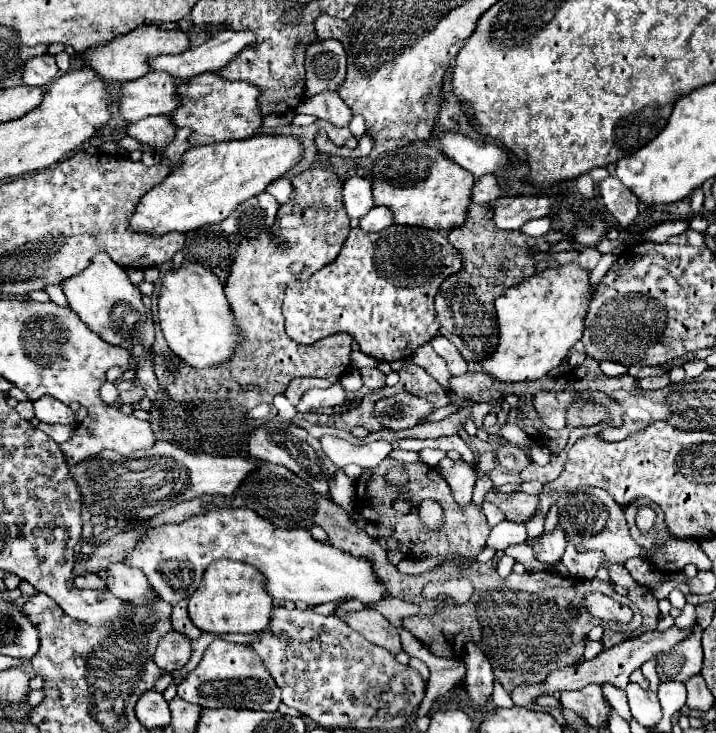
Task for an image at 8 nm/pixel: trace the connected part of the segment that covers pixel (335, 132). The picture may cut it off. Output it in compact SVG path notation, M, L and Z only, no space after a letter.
M317 120L317 122L319 122L319 128L325 128L325 130L327 130L329 138L331 138L331 142L333 142L335 146L345 146L345 142L353 136L349 128L335 128L335 126L331 126L331 124L325 124L325 120Z

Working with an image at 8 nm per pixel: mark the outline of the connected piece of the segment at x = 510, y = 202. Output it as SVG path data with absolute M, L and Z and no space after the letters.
M503 196L495 200L493 222L503 230L521 230L533 218L549 216L551 208L561 202L561 196Z

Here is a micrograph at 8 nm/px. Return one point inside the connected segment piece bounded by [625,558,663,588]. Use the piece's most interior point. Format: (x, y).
(641, 571)

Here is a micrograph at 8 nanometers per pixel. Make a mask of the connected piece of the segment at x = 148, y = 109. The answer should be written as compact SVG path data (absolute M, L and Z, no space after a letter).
M149 72L143 78L131 80L121 86L119 110L127 122L137 122L147 116L171 114L179 100L175 100L175 88L181 80L167 76L167 72Z

